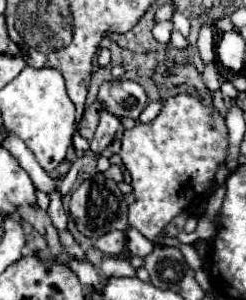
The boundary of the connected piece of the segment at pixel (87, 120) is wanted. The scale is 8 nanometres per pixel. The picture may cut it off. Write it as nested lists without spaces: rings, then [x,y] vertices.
[[[96,101],[96,103],[92,103],[86,111],[84,111],[84,115],[82,115],[82,119],[80,119],[80,123],[78,123],[78,133],[84,137],[84,139],[92,139],[94,137],[94,131],[96,131],[96,125],[98,125],[98,117],[100,117],[100,111],[102,111],[104,107],[102,107],[102,103],[100,101]]]

